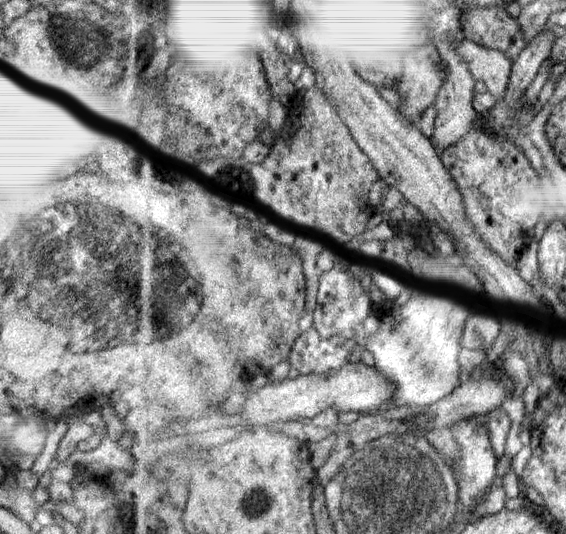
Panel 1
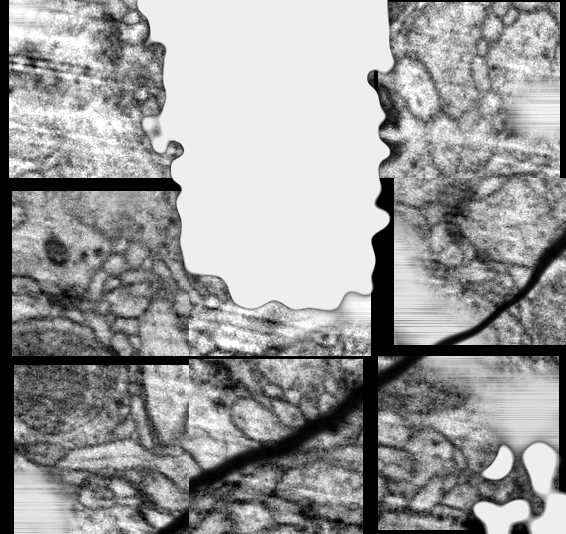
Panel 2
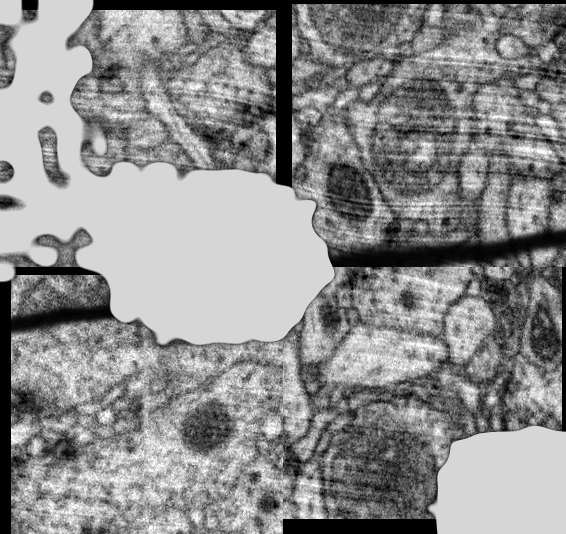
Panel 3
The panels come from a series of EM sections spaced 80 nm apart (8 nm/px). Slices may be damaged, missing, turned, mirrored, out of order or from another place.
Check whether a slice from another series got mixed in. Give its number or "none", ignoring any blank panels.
none

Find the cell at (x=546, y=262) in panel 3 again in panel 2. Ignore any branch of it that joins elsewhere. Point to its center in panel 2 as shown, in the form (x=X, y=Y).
(x=250, y=518)

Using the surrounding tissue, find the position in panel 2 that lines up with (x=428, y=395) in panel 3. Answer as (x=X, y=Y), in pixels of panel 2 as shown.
(x=132, y=431)

